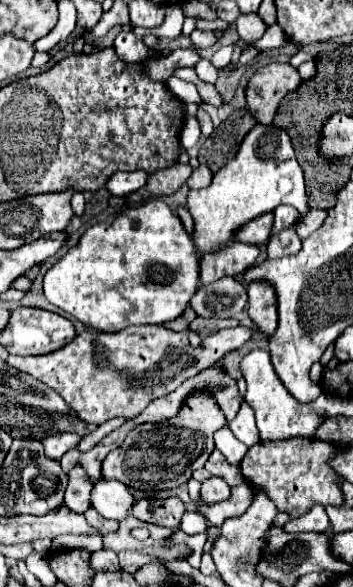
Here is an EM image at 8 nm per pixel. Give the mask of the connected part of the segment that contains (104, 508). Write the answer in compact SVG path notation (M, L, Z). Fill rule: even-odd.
M100 480L92 490L92 506L100 516L110 520L124 520L130 516L130 506L134 504L130 490L116 480Z

